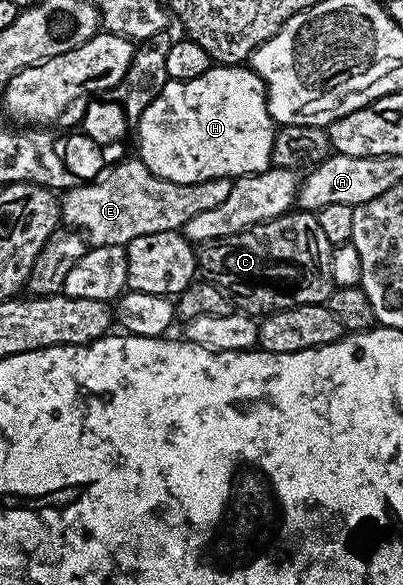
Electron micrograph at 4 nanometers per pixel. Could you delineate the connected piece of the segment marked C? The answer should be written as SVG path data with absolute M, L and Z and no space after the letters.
M293 209L287 215L279 215L265 223L254 225L250 229L238 232L237 235L232 235L229 239L215 239L209 243L203 244L198 251L198 267L201 272L204 271L207 278L214 284L215 287L221 287L227 295L232 296L232 302L239 310L245 313L271 313L273 311L281 311L282 309L290 309L298 305L314 305L315 303L327 304L334 290L332 282L332 274L330 273L330 261L332 260L332 248L334 244L326 241L326 237L322 234L322 229L318 225L315 214L310 211L302 211Z

